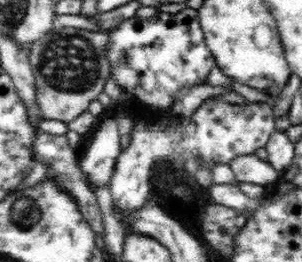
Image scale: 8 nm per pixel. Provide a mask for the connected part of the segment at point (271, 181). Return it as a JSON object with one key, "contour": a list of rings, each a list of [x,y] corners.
{"contour":[[[255,154],[239,155],[229,161],[229,167],[235,173],[237,183],[254,183],[257,185],[274,185],[281,173],[267,161]]]}

